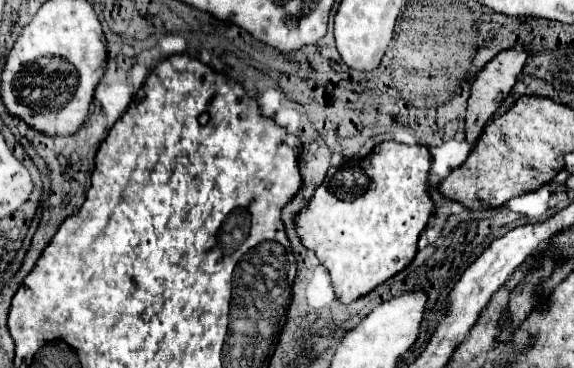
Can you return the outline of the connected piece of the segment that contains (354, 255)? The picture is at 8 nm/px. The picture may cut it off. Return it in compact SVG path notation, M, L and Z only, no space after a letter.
M384 141L372 149L364 159L344 163L332 177L326 175L324 183L314 191L308 205L294 217L294 227L300 243L312 251L324 269L330 273L336 299L344 305L372 291L392 275L400 273L416 255L418 235L428 223L434 211L434 203L428 195L426 175L430 169L430 153L420 145L404 145L396 141Z

